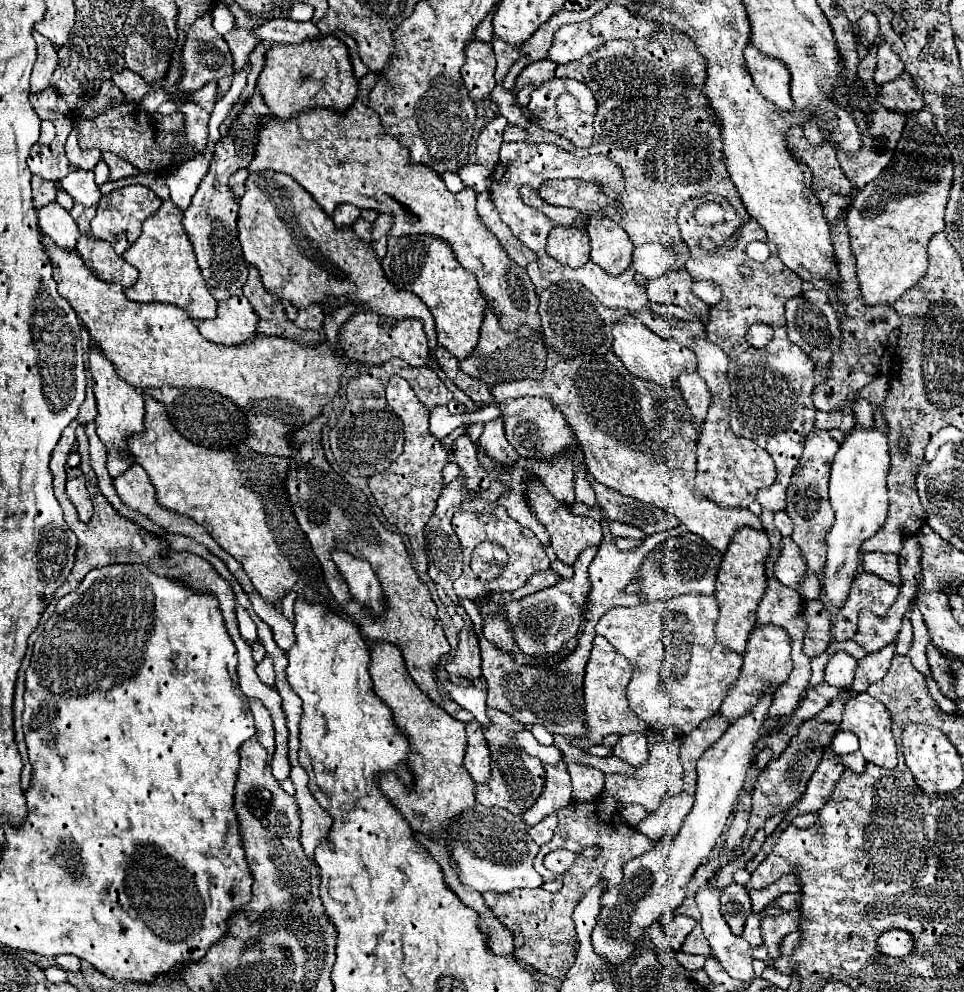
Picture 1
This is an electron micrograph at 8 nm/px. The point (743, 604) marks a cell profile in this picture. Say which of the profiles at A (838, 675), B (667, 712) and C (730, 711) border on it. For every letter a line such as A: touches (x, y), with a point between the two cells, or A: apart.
A: apart
B: touches (714, 630)
C: touches (747, 641)

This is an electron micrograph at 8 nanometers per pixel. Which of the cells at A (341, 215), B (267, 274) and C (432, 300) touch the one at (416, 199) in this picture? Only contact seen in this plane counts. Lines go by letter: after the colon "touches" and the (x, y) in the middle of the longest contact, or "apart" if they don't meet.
A: touches (346, 203)
B: touches (299, 184)
C: touches (454, 257)

